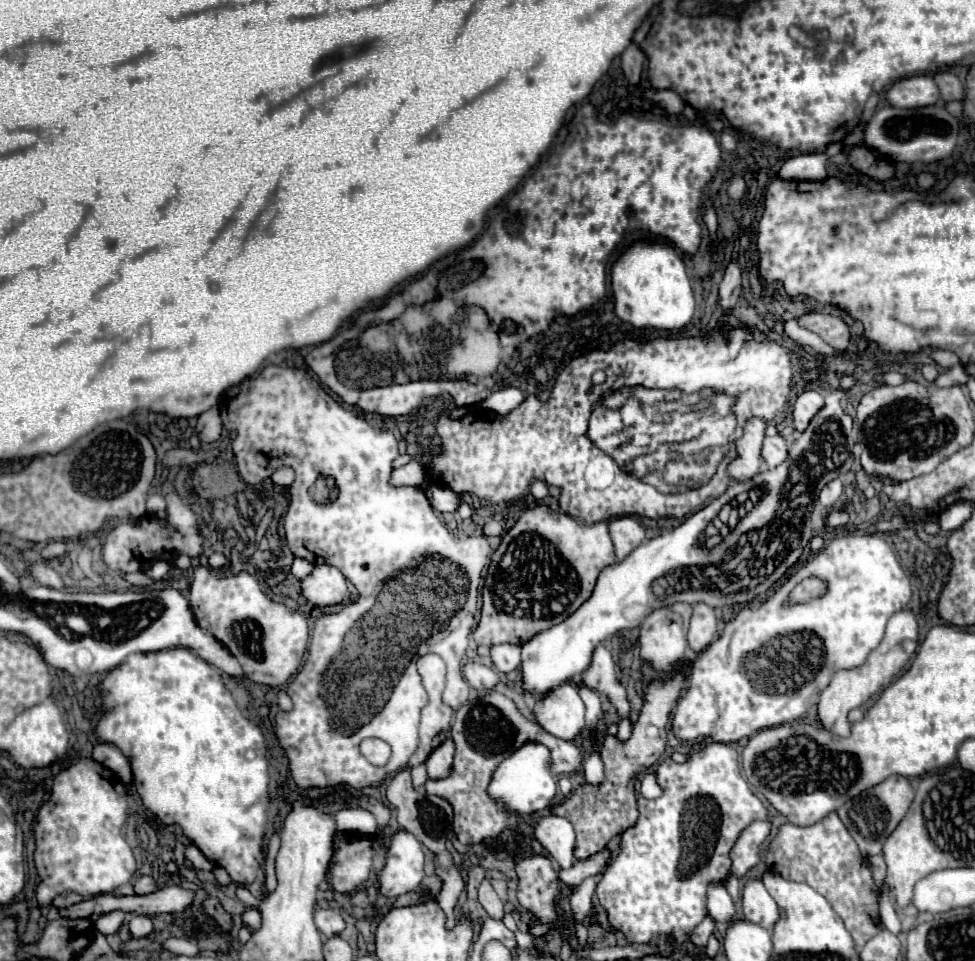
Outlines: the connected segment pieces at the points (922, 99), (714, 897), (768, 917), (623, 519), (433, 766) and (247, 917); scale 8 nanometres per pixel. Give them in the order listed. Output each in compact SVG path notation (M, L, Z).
M910 76L898 80L886 92L886 100L896 108L920 108L936 104L940 100L940 94L932 76Z
M720 882L708 884L708 914L716 922L732 922L736 918L734 902Z
M752 878L744 884L742 910L744 910L746 920L760 924L766 930L772 930L772 926L778 920L778 906L774 898L768 894L768 890L764 888L762 880L758 878Z
M618 516L608 520L608 530L616 548L618 562L624 560L646 538L642 524L634 516Z
M448 738L444 740L444 744L440 744L440 748L436 748L436 752L432 752L432 756L428 756L426 760L428 776L432 780L448 778L452 774L452 760L454 760L454 744L452 738Z
M248 908L244 914L242 914L242 922L246 928L250 930L256 930L260 928L260 912L256 908Z

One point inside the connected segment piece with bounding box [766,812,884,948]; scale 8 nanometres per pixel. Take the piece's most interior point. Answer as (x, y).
(824, 856)

